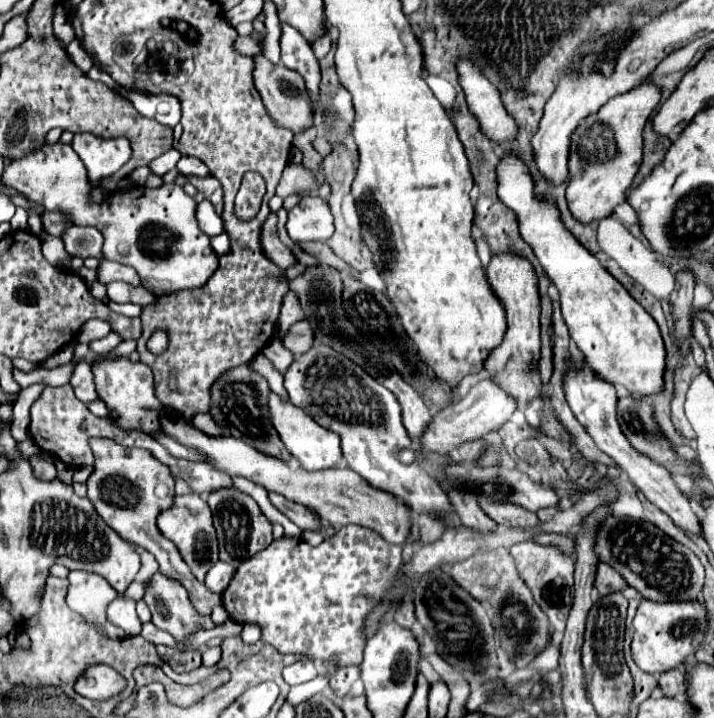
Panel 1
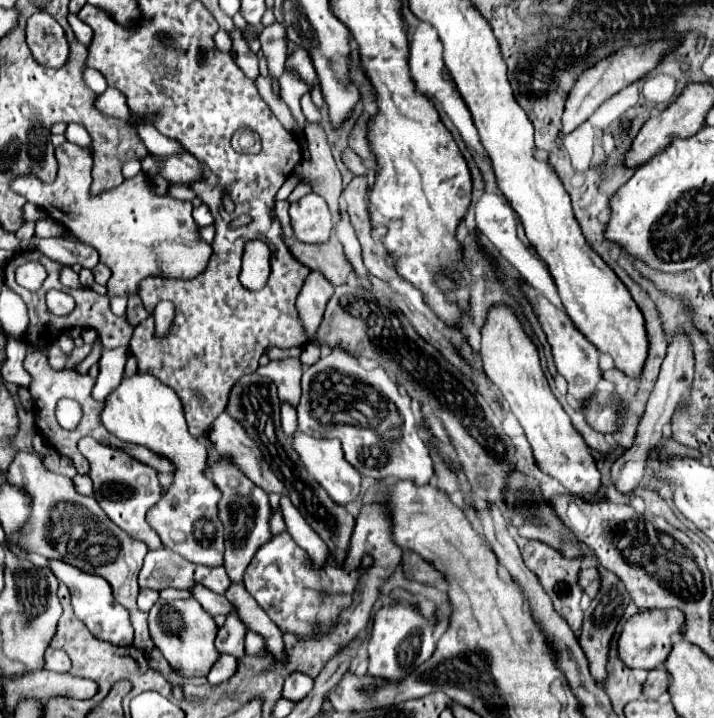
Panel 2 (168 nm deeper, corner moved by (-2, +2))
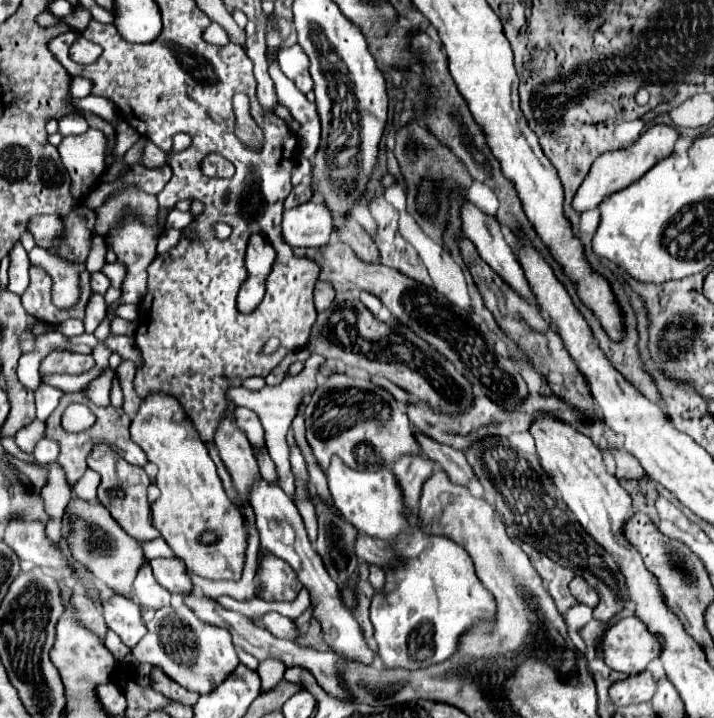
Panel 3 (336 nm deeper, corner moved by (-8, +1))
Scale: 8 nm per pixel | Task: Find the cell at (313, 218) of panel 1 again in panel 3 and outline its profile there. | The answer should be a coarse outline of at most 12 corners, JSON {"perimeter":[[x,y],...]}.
{"perimeter":[[318,200],[284,210],[292,248],[326,246],[332,214]]}

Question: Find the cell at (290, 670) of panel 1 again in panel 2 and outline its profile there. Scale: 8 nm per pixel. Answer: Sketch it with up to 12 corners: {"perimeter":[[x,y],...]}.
{"perimeter":[[290,673],[284,681],[286,699],[300,701],[314,681],[306,673]]}

